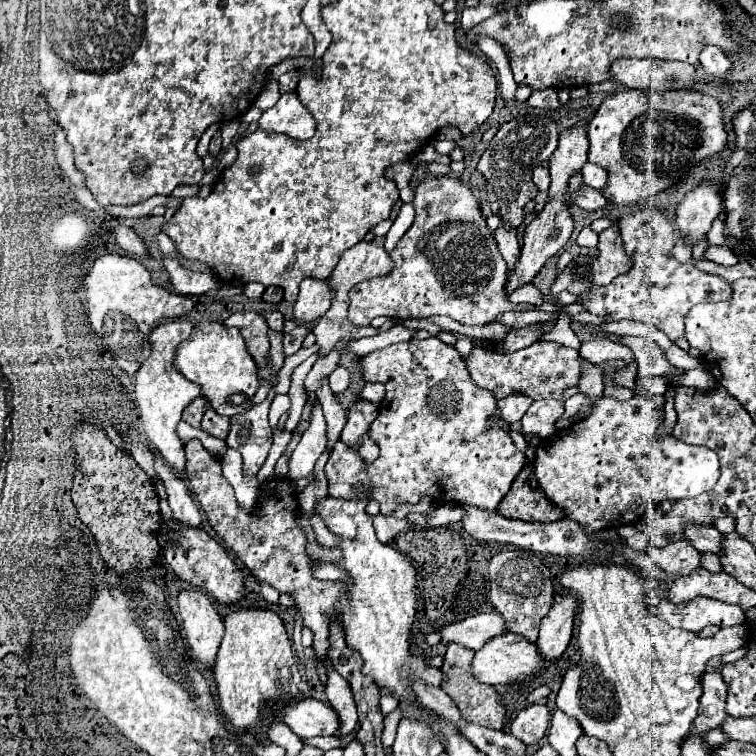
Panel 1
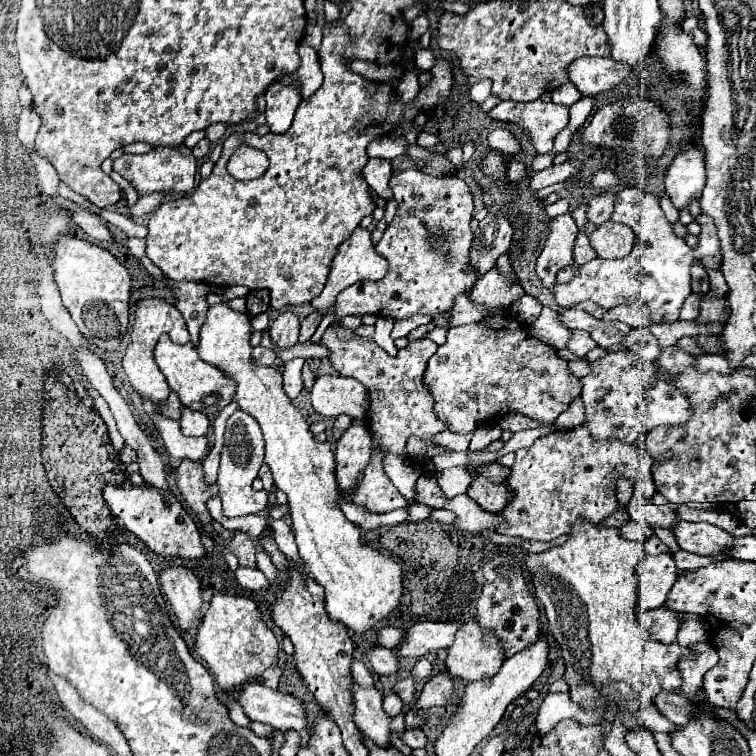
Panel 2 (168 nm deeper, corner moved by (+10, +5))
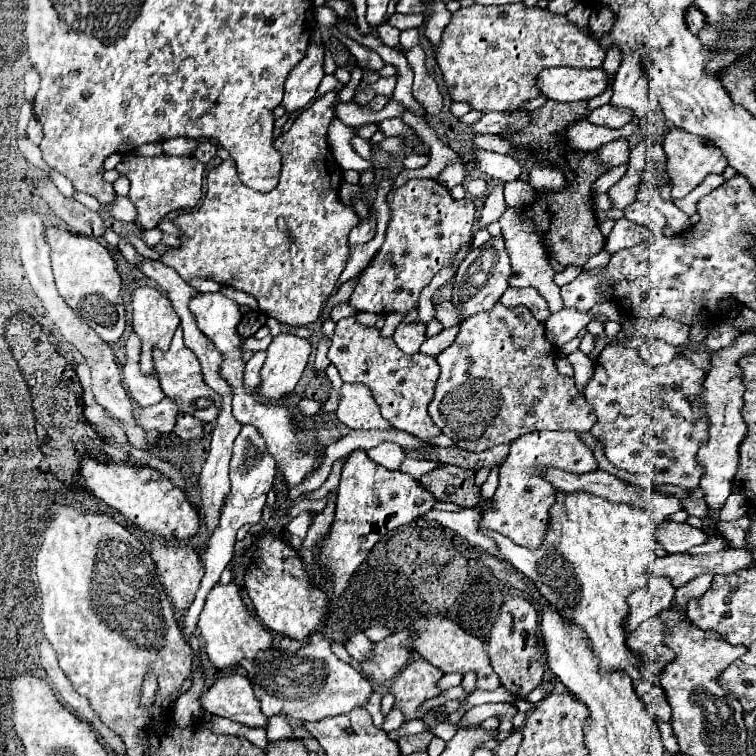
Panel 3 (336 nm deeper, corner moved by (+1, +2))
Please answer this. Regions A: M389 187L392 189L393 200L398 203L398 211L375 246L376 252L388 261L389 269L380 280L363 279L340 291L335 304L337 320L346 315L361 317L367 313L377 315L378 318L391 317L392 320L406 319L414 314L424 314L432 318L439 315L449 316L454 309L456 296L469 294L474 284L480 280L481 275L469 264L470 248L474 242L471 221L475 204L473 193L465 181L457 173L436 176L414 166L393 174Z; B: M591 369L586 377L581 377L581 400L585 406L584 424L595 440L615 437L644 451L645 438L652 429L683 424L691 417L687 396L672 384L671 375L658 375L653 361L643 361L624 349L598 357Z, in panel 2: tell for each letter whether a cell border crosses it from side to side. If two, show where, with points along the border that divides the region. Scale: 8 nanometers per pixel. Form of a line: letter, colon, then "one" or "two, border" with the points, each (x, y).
A: one
B: one

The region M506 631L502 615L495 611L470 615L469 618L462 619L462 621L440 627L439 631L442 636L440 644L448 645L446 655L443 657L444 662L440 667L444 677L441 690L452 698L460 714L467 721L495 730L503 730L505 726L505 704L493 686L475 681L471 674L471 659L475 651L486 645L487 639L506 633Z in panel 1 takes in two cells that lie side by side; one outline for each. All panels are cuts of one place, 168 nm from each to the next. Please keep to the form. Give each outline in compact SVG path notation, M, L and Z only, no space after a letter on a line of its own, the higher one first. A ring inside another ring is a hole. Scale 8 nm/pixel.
M495 611L483 612L440 627L440 644L459 644L478 651L486 645L487 639L506 631L502 615Z
M453 643L449 644L447 648L446 655L443 657L444 662L440 667L444 677L441 690L452 698L460 710L460 714L467 721L486 728L503 730L505 726L505 704L493 686L475 681L471 674L471 659L473 659L475 651Z

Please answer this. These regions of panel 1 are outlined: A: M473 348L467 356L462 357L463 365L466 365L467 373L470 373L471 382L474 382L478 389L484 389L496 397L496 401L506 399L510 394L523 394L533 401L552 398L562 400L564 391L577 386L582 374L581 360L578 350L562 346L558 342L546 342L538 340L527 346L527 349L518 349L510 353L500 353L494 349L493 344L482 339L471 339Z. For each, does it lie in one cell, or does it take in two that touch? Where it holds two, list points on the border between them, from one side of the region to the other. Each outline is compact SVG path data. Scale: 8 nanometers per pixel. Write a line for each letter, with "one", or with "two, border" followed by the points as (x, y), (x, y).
A: one

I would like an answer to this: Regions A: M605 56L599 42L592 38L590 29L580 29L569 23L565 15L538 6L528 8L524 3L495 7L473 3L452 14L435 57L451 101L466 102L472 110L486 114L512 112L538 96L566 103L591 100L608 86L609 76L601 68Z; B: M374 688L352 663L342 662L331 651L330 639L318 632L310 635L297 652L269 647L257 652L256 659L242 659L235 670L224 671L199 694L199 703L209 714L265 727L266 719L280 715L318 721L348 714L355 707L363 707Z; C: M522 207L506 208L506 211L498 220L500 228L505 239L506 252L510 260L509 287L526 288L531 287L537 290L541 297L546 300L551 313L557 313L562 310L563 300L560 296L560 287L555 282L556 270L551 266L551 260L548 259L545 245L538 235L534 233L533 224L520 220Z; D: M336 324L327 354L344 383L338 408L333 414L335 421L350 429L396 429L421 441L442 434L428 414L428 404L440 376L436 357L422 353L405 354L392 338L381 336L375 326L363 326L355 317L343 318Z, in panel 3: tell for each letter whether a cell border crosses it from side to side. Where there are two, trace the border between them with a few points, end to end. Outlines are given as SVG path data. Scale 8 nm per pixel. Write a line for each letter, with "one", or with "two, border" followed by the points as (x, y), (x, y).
A: two, border (600, 67), (554, 66), (545, 68), (535, 77), (536, 88), (541, 95)
B: two, border (235, 670), (239, 669), (251, 684), (252, 692), (259, 702), (260, 712), (266, 718)
C: one
D: two, border (344, 383), (362, 383), (372, 393), (380, 414), (392, 428)

